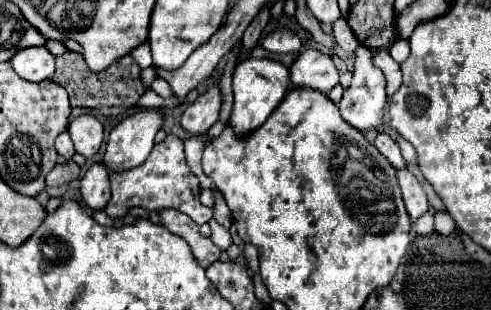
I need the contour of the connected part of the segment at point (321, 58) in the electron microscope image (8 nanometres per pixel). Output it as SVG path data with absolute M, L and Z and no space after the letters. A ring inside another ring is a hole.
M305 50L289 68L289 90L291 88L313 88L321 94L329 94L339 84L339 72L333 66L331 56L317 50Z

